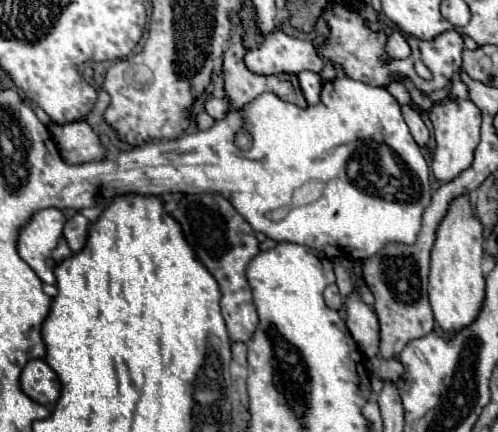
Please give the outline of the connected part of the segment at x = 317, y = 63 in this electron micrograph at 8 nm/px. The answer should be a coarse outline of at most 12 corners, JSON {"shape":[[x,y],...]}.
{"shape":[[272,32],[244,60],[256,74],[320,72],[308,40]]}

